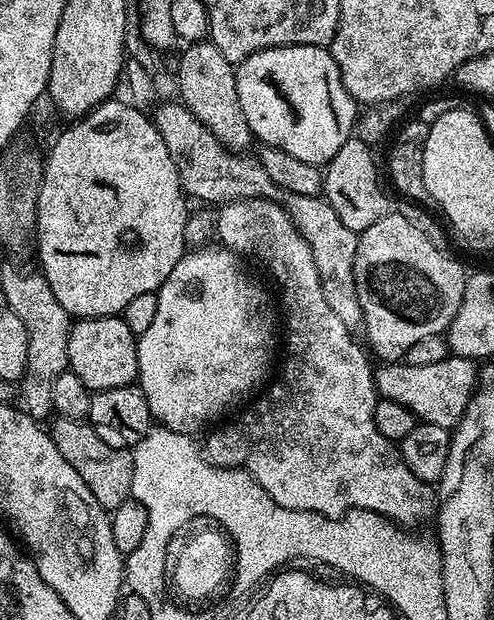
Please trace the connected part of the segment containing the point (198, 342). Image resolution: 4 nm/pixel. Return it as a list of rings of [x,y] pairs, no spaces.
[[[202,245],[197,249],[187,250],[182,259],[176,261],[176,269],[172,269],[172,273],[168,273],[168,277],[162,282],[162,286],[159,287],[156,292],[158,297],[156,301],[156,318],[154,318],[152,325],[143,335],[137,336],[138,378],[136,383],[137,386],[141,387],[144,397],[148,401],[148,409],[150,410],[151,416],[153,416],[161,426],[172,429],[181,435],[188,435],[191,437],[197,436],[197,431],[203,430],[202,432],[205,432],[211,425],[225,420],[227,416],[231,414],[229,411],[232,410],[233,407],[239,406],[238,408],[241,408],[243,405],[249,404],[251,400],[267,386],[268,380],[271,378],[270,366],[274,363],[274,346],[276,346],[277,343],[279,346],[280,343],[279,336],[278,339],[274,336],[275,304],[274,307],[270,304],[269,293],[250,276],[249,269],[242,264],[245,263],[243,256],[235,255],[233,251],[229,251],[227,247],[221,245],[210,246],[211,245]]]

